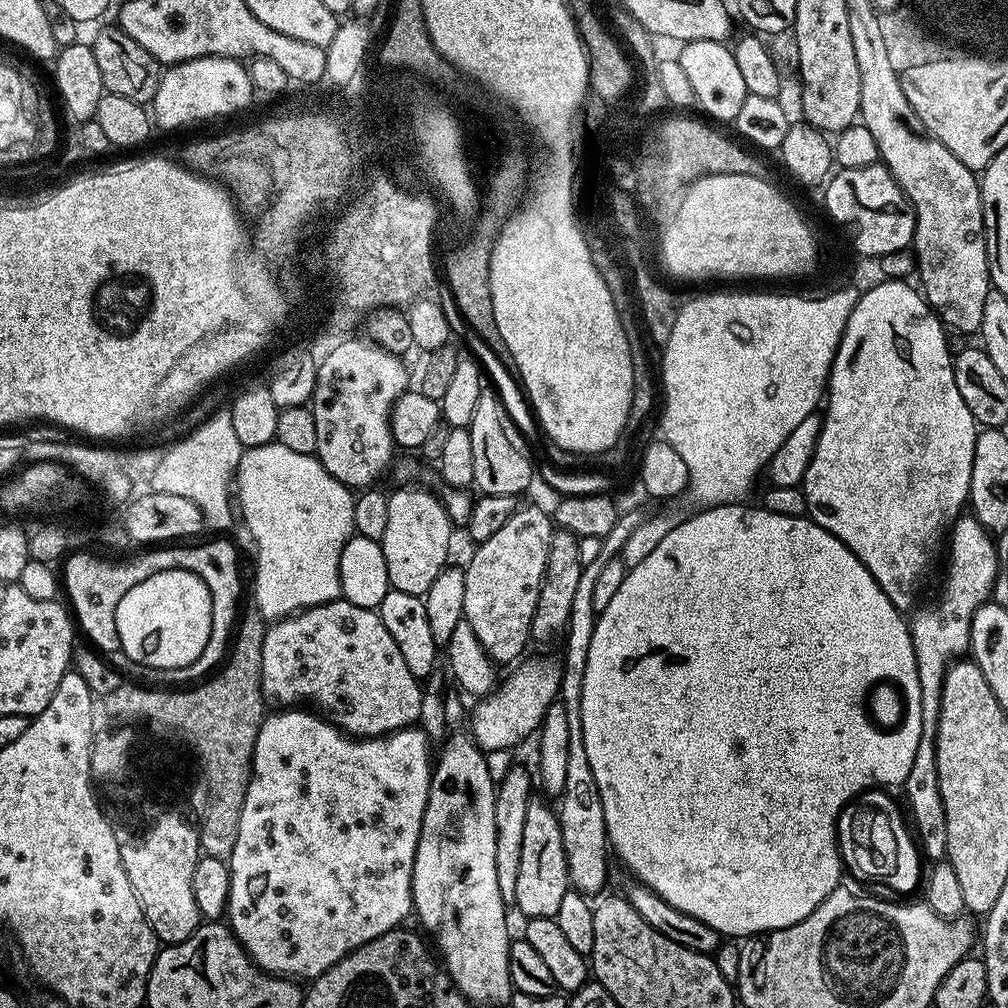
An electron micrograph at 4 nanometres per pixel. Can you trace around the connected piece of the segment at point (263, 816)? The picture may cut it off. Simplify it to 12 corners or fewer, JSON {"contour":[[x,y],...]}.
{"contour":[[260,721],[226,923],[311,982],[413,915],[434,752]]}

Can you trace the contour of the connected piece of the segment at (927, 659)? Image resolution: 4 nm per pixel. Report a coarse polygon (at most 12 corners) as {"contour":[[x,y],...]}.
{"contour":[[971,514],[946,541],[940,597],[908,620],[922,734],[902,791],[932,862],[946,856],[936,731],[942,682],[1001,575]]}

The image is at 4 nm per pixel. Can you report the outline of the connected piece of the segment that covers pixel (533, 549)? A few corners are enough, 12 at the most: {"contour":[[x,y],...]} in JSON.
{"contour":[[517,507],[466,563],[463,620],[497,665],[529,647],[554,521]]}

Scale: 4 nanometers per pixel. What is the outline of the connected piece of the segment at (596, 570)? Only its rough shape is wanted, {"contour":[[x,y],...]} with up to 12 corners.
{"contour":[[625,511],[585,564],[564,636],[559,701],[569,764],[557,816],[571,887],[608,876],[605,815],[582,737],[595,579],[642,516]]}

